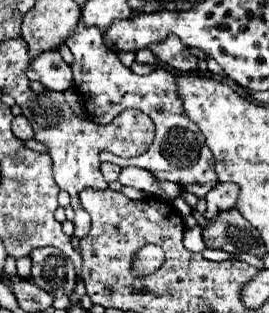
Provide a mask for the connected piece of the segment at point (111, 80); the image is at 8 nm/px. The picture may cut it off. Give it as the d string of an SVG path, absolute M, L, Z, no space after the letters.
M81 20L75 32L65 40L65 44L71 48L75 58L71 64L73 84L83 94L87 116L93 122L107 124L121 110L137 108L145 112L155 122L155 128L157 128L155 140L145 154L137 158L119 158L109 151L102 151L99 154L101 162L113 162L121 168L125 166L147 168L157 178L167 178L181 186L217 182L211 150L207 150L203 136L199 134L199 128L191 120L187 120L187 116L183 114L179 106L179 96L175 94L175 80L167 70L157 68L147 76L137 76L127 66L123 66L115 54L107 54L107 50L103 50L101 30L97 26L85 26Z

